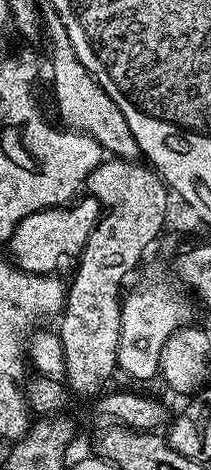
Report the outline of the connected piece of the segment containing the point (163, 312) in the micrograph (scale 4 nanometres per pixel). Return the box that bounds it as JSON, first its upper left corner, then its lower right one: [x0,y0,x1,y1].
[118,268,195,380]

